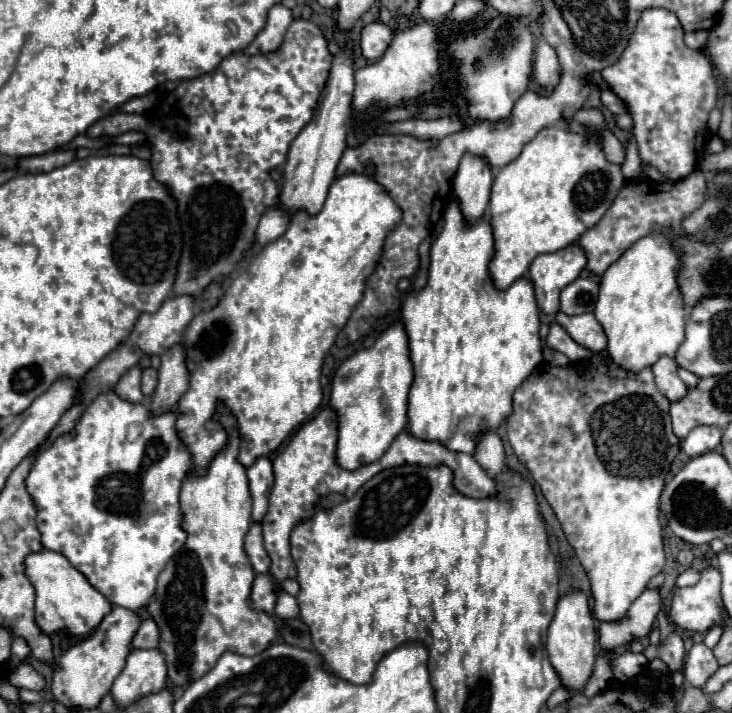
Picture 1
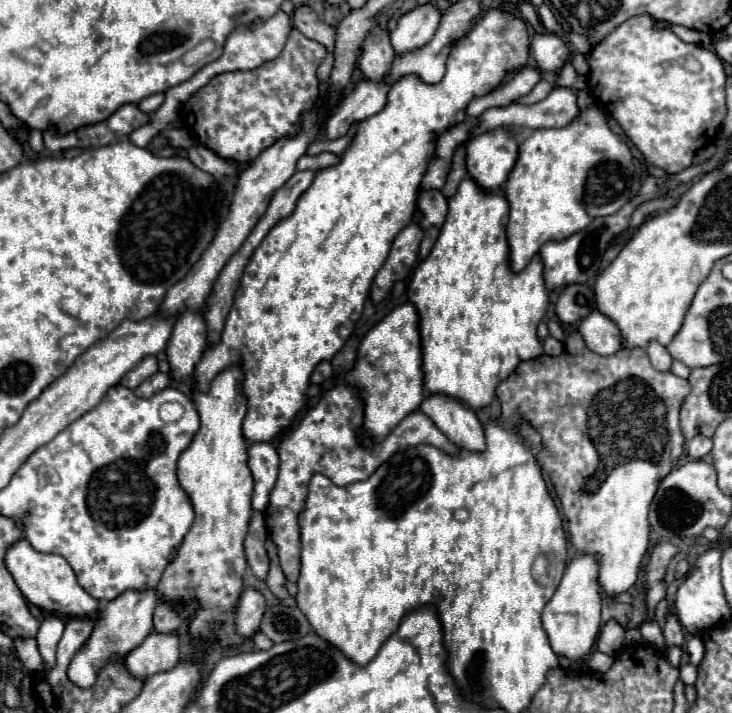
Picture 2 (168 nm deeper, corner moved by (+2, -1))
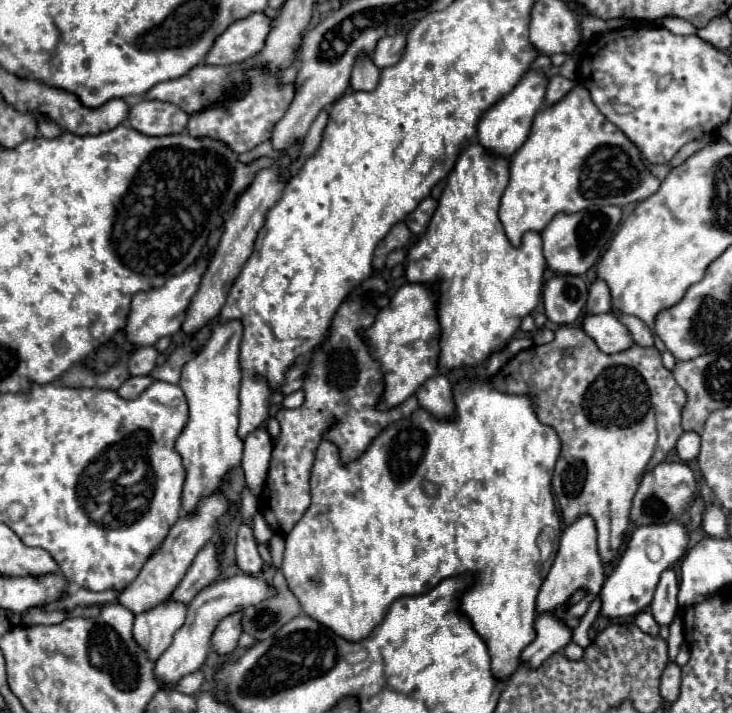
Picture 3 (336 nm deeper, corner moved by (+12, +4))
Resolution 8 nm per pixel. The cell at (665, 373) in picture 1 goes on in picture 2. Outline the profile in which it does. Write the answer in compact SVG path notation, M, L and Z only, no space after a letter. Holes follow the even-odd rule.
M650 342L650 346L646 348L646 352L648 352L650 362L652 362L652 366L654 366L656 370L660 370L660 372L668 372L668 370L670 370L670 366L672 366L672 358L670 358L668 350L666 350L662 344L658 344L658 342Z

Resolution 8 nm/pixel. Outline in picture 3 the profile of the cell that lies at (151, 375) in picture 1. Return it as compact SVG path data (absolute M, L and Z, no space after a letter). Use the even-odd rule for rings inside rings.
M130 377L128 381L124 381L124 385L118 389L118 395L122 399L136 399L148 385L152 383L152 377Z

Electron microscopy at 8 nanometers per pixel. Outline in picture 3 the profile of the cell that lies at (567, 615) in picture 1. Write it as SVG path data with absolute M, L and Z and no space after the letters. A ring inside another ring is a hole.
M580 515L572 525L568 525L562 531L560 549L556 553L556 559L552 563L550 573L546 575L546 579L540 587L536 609L538 609L538 613L544 613L544 611L558 613L558 617L562 617L568 623L568 627L574 629L578 625L580 617L586 613L592 599L598 595L602 583L604 583L604 563L602 563L602 559L598 555L598 549L596 549L594 519L590 515ZM576 589L588 589L588 597L584 597L580 603L576 603L572 607L566 607L568 597L572 597L572 593Z

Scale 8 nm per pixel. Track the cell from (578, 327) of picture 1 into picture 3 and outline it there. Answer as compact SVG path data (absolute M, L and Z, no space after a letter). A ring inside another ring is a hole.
M584 315L582 329L598 343L604 353L620 353L634 345L628 329L612 315Z

